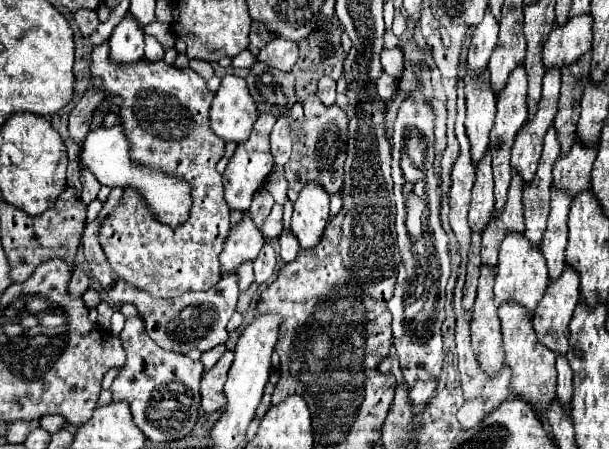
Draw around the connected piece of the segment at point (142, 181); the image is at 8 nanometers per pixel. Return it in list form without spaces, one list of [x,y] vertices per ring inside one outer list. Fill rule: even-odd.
[[[121,118],[115,126],[107,128],[107,126],[99,126],[97,130],[89,130],[83,146],[81,146],[81,154],[79,154],[79,168],[89,170],[101,186],[109,186],[109,188],[133,188],[149,206],[151,214],[167,226],[181,226],[191,212],[191,188],[187,182],[183,182],[181,176],[177,174],[169,174],[163,170],[153,170],[147,168],[139,162],[135,162],[131,158],[131,146],[129,146],[129,138],[125,138],[125,130],[121,126]]]

